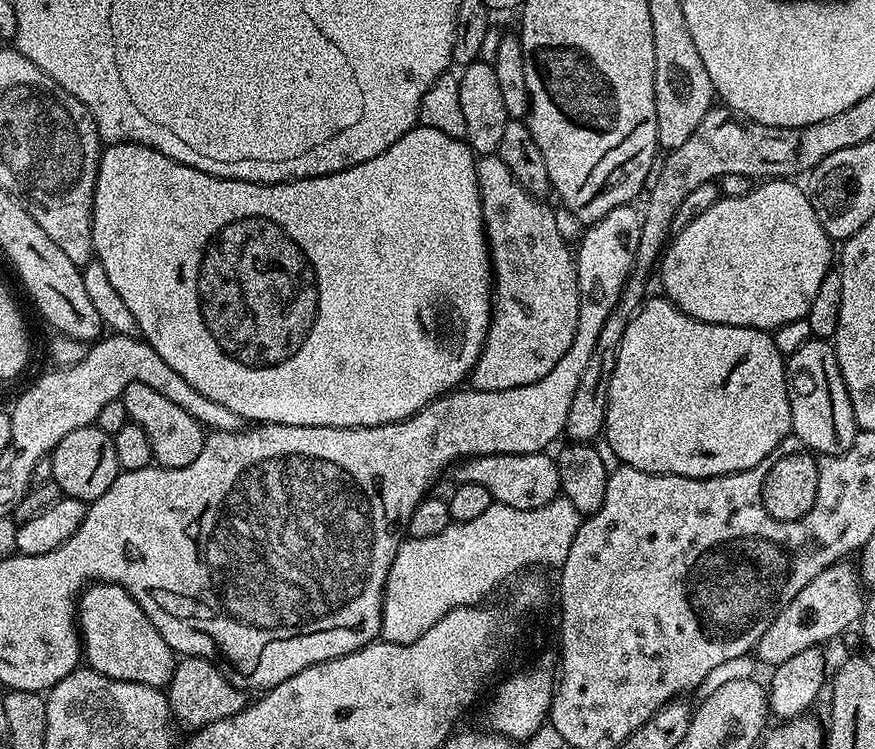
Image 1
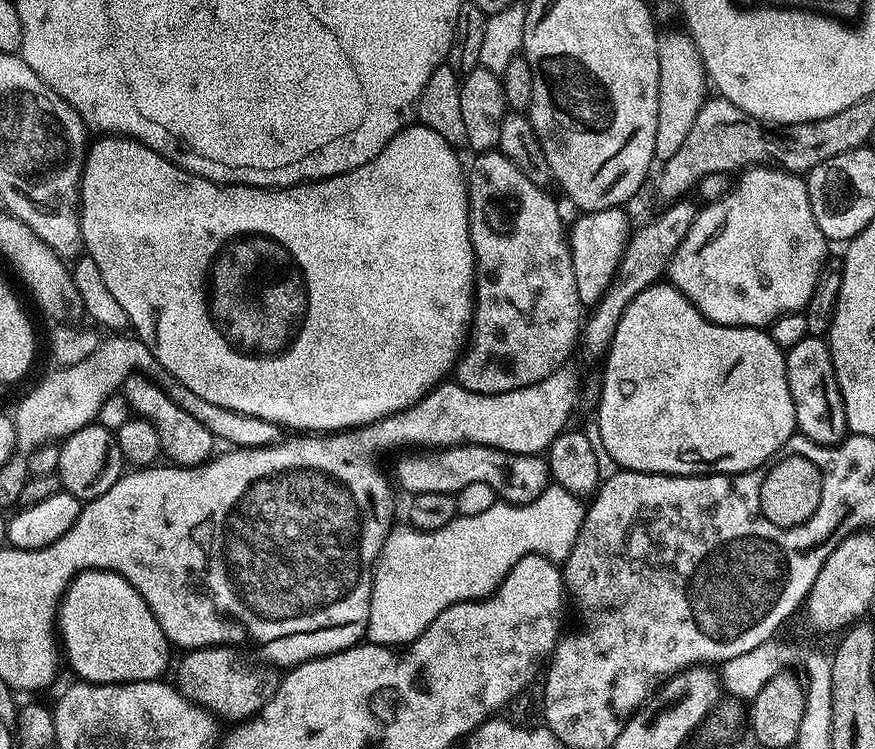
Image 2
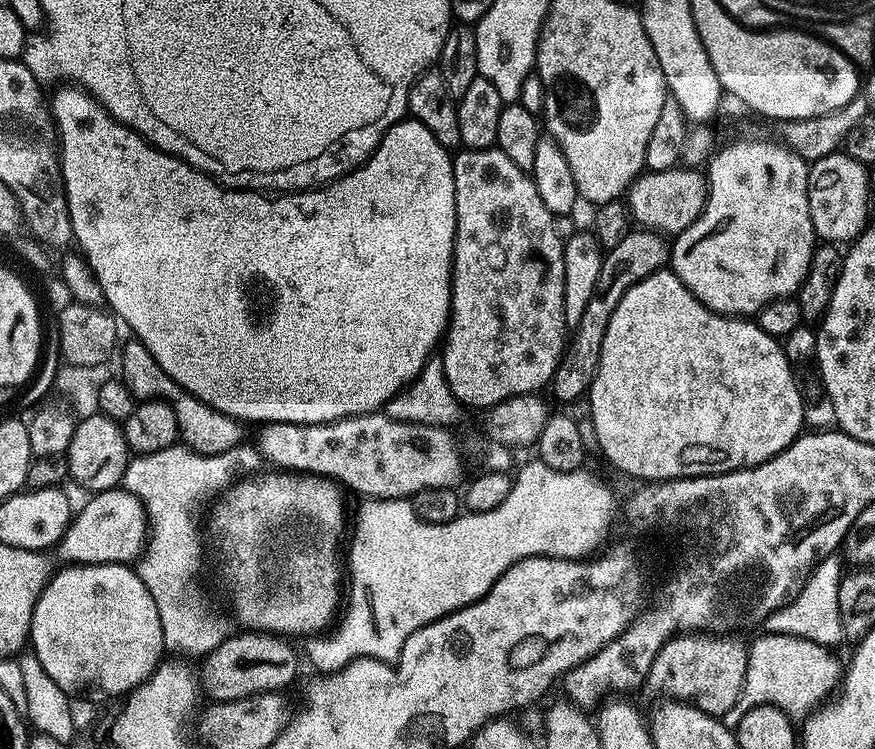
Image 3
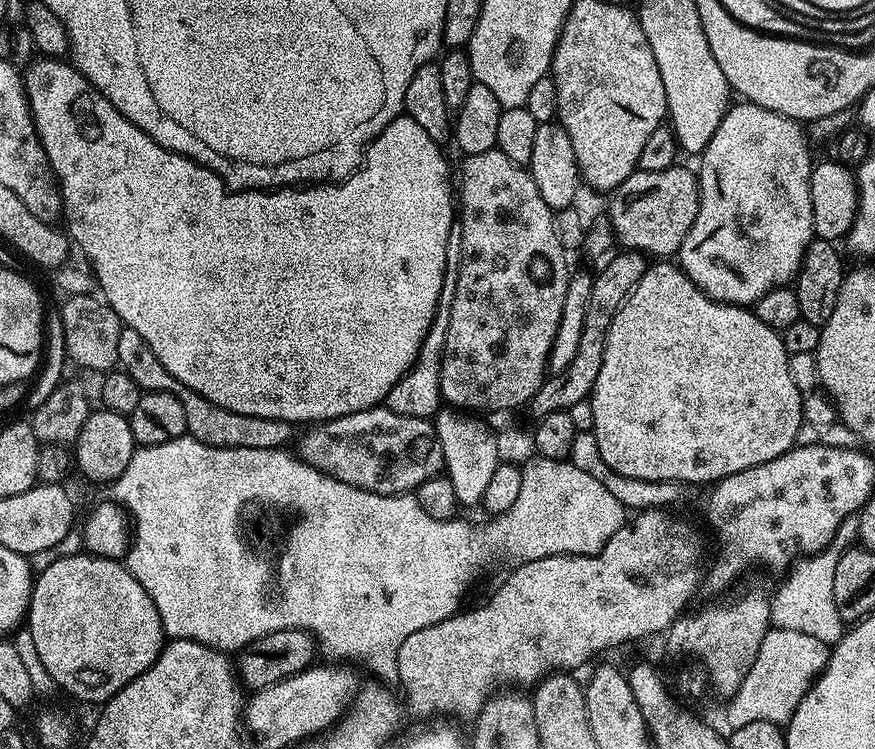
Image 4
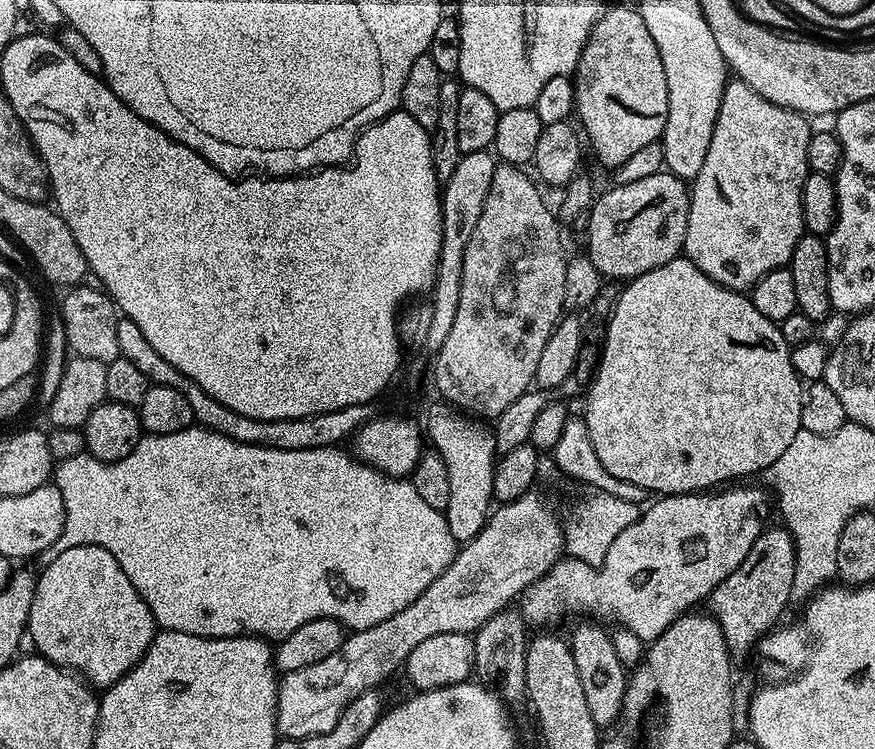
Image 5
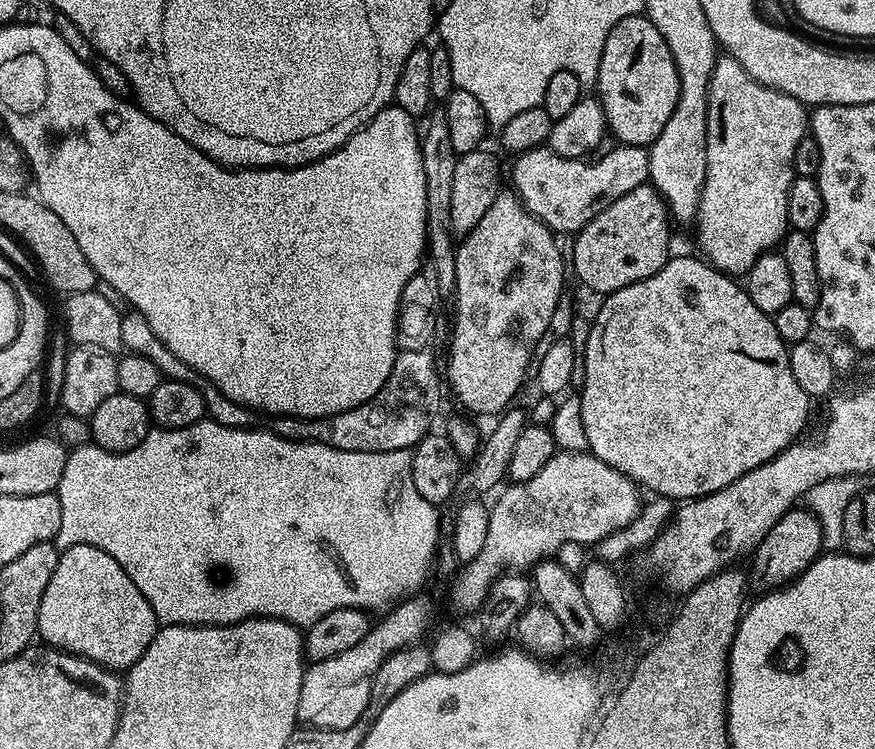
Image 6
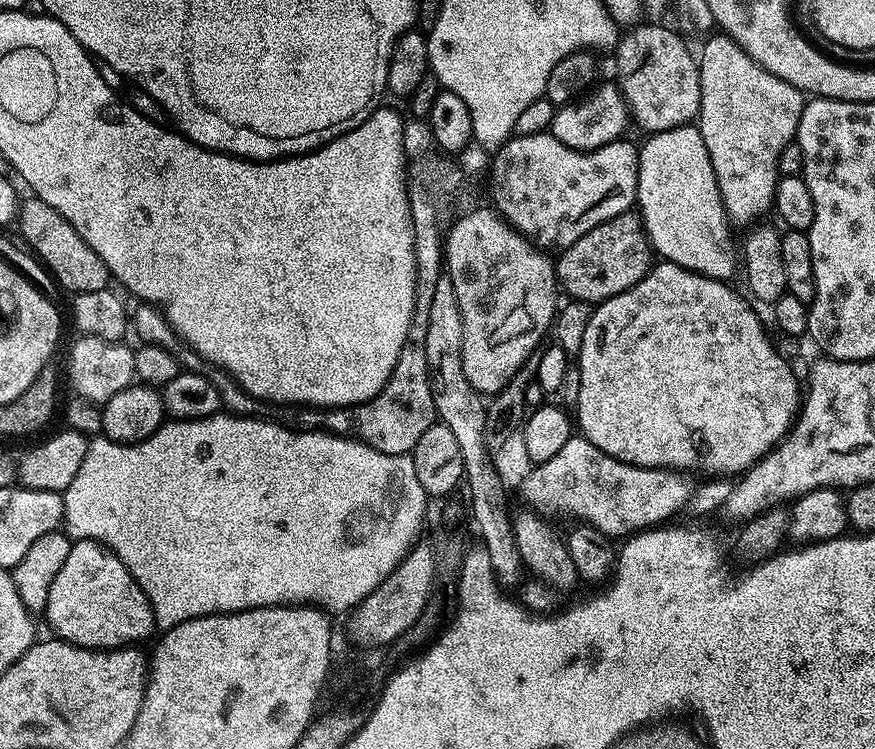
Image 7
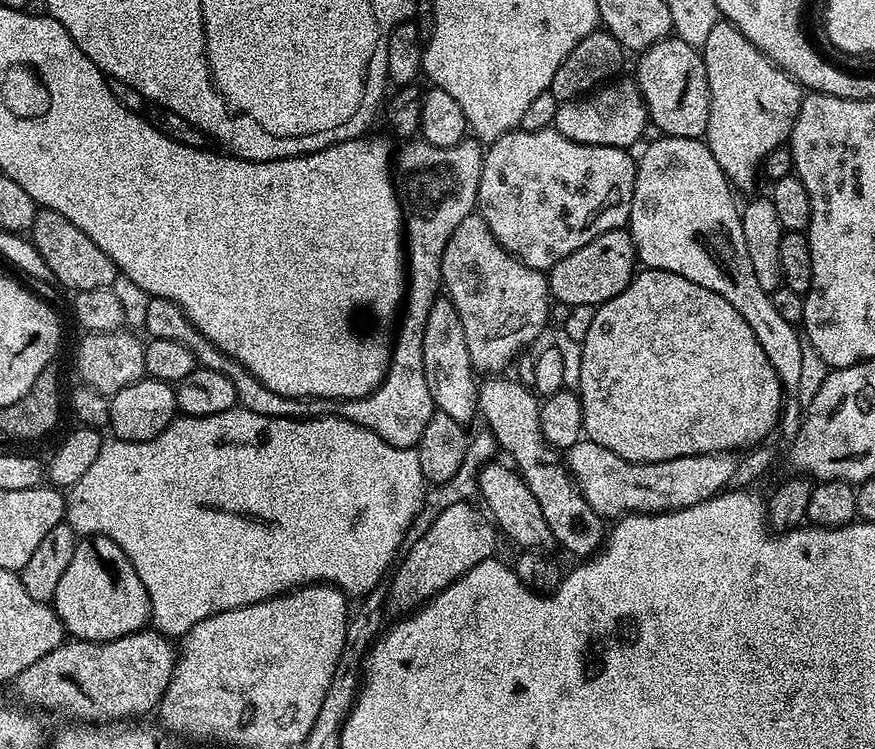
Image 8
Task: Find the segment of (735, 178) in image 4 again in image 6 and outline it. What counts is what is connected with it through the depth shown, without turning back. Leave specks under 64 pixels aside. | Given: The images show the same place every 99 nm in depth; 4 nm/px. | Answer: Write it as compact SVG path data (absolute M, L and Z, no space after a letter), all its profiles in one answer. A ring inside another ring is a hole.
M724 54L717 59L708 83L706 182L698 213L699 251L713 268L719 268L733 278L739 277L739 272L740 275L747 274L763 252L773 251L783 241L790 228L786 198L797 177L794 150L798 150L798 142L802 142L809 128L810 116L800 101L750 78L733 56Z

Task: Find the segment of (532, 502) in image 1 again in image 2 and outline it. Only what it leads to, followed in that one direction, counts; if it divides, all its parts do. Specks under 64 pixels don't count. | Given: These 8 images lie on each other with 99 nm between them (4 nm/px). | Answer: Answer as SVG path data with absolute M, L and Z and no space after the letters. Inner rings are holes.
M449 444L432 446L427 450L412 450L396 464L395 483L405 488L408 494L421 492L430 494L430 490L455 493L470 486L470 482L486 482L496 492L501 501L510 504L529 504L549 487L548 462L540 454L518 454L498 450L481 444Z

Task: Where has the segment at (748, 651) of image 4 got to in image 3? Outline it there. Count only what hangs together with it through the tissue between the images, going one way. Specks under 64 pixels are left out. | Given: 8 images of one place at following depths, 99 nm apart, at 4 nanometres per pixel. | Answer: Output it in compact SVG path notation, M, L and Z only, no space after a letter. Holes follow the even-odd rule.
M681 634L667 640L648 671L647 683L664 684L669 692L669 697L680 702L691 702L698 710L702 710L708 716L717 718L727 717L727 712L737 707L740 695L743 693L746 682L746 666L749 645L740 638L729 638L724 634Z

